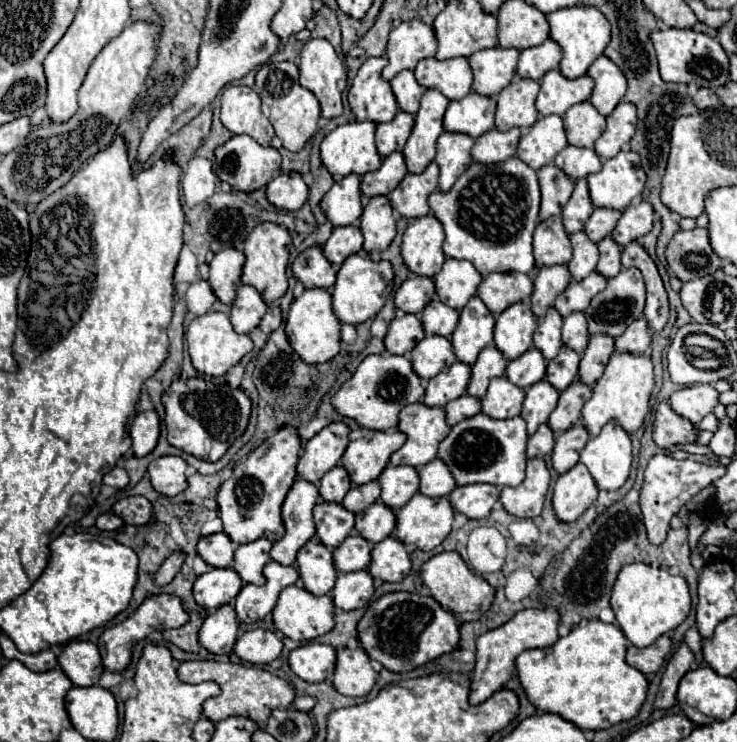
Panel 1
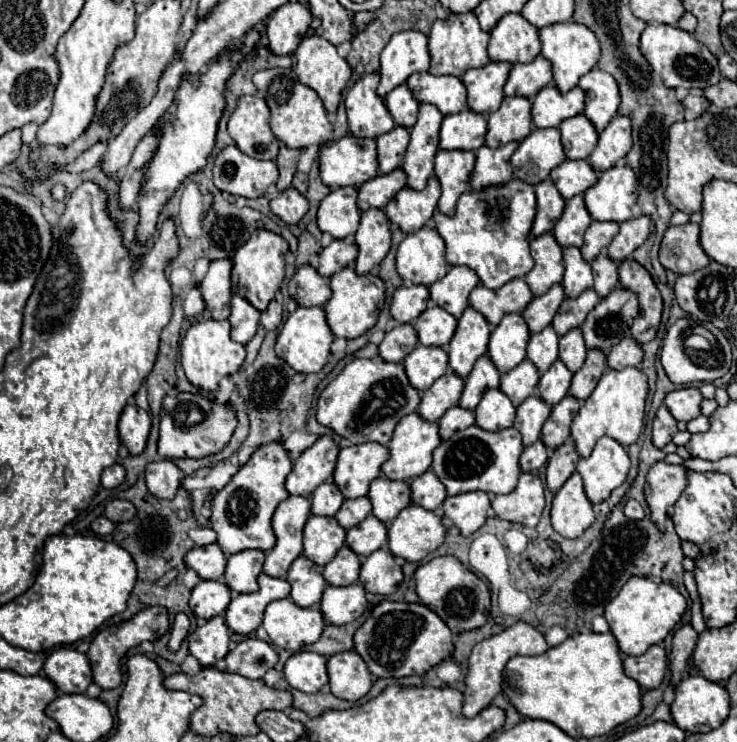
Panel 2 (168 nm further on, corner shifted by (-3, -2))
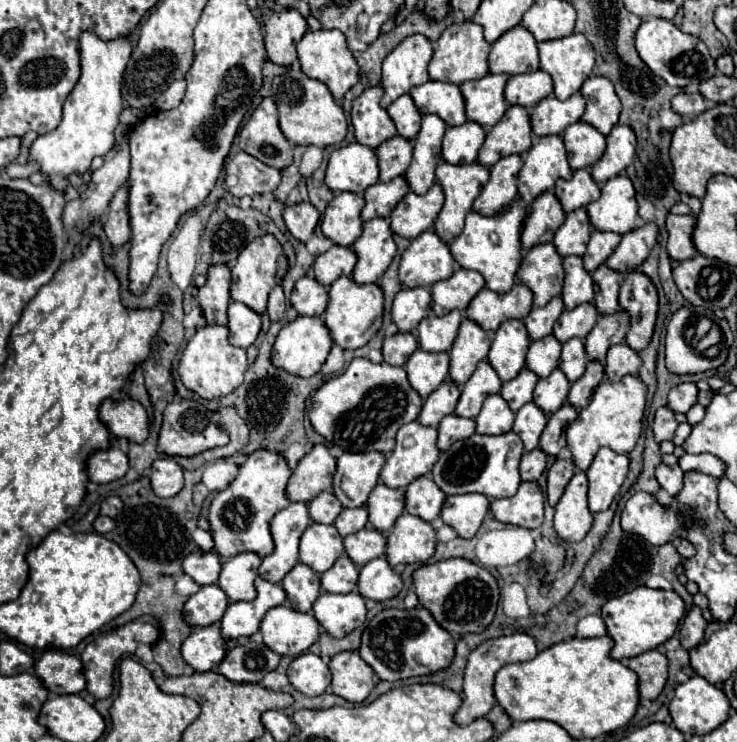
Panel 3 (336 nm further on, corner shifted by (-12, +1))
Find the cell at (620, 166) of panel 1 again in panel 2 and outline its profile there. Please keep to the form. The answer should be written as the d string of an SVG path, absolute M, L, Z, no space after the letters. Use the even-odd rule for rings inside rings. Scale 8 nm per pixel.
M615 165L583 193L587 211L597 221L627 221L637 201L637 177L629 165Z

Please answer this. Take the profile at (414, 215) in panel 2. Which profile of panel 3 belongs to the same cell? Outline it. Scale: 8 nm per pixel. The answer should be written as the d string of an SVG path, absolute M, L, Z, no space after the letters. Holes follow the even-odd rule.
M434 182L422 196L408 192L390 216L390 230L402 238L412 240L434 224L438 212L442 210L442 204L444 192L438 182Z

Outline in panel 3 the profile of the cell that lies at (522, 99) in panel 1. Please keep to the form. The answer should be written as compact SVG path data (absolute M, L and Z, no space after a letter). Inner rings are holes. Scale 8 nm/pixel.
M510 106L502 120L488 130L476 162L484 162L490 168L508 154L524 154L528 146L532 146L528 112L522 106Z

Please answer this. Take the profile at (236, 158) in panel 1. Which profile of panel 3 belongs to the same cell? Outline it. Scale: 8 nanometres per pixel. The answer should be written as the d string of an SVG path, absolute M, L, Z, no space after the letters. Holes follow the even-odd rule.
M238 152L228 164L226 164L226 178L224 178L224 188L236 196L256 196L256 194L266 194L274 192L276 186L280 184L282 174L280 170L262 164L258 158Z

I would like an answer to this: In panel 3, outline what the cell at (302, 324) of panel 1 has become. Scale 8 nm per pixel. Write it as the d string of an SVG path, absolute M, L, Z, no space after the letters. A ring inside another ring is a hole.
M298 316L294 322L284 324L284 328L278 332L276 342L272 346L272 364L288 370L288 374L296 374L300 378L310 378L316 372L320 372L322 364L328 358L328 352L332 348L332 338L324 322L316 316Z

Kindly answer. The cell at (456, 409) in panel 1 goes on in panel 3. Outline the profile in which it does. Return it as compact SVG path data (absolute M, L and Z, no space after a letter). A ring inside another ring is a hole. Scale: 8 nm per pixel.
M456 414L446 416L440 424L438 424L438 450L448 450L448 446L452 446L458 440L470 438L476 430L476 422L470 418L460 418Z

